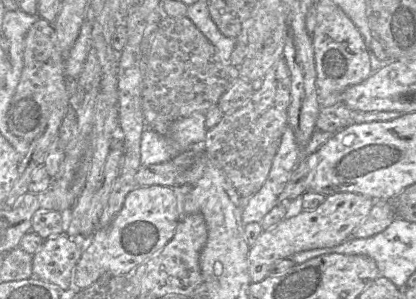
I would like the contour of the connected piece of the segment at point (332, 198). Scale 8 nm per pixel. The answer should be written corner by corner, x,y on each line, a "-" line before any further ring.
343,192
327,196
321,205
312,211
302,211
296,216
285,217
269,229
263,230
249,250
249,275
251,283
258,283
269,276
272,266
279,260
294,254
317,248
334,247
348,240
353,232
369,215
375,200
361,194

